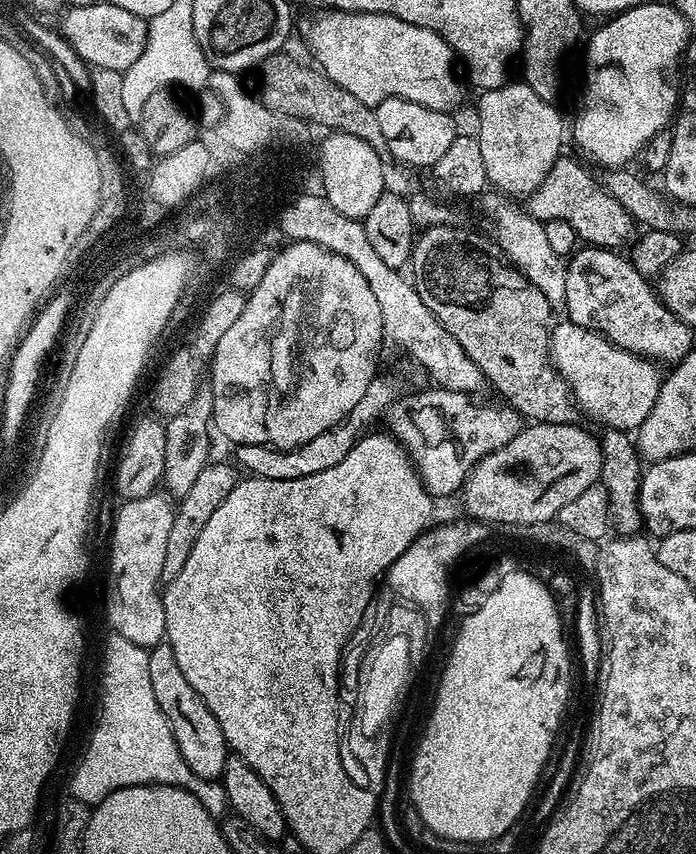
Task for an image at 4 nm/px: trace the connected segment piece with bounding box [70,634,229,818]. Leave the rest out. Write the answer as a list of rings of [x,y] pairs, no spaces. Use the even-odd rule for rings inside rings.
[[[115,634],[109,635],[109,637],[109,640],[104,644],[104,661],[100,664],[100,717],[96,720],[96,729],[93,730],[92,737],[88,740],[88,749],[85,750],[84,757],[80,760],[80,765],[72,772],[71,799],[89,806],[95,806],[104,801],[111,792],[117,792],[123,788],[138,786],[139,784],[169,784],[170,786],[178,786],[182,790],[194,794],[194,798],[198,798],[198,802],[202,802],[202,806],[206,806],[206,810],[210,815],[217,818],[223,817],[229,811],[228,799],[226,798],[226,790],[223,783],[220,780],[200,778],[198,774],[194,774],[194,770],[190,770],[190,766],[186,766],[186,758],[182,758],[182,750],[178,750],[178,742],[174,742],[174,734],[170,730],[170,722],[166,722],[166,714],[162,714],[162,710],[158,706],[158,698],[154,698],[154,685],[150,683],[150,658],[148,657],[148,649],[130,642],[130,638],[122,638]]]

